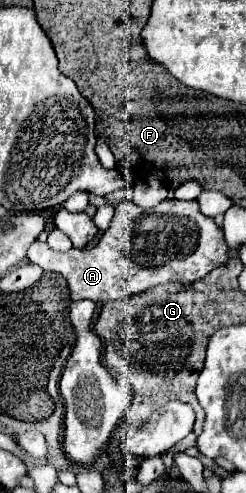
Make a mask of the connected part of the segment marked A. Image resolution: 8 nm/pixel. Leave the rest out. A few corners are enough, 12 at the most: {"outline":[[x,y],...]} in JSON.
{"outline":[[120,201],[94,249],[28,259],[72,301],[192,285],[230,257],[194,201]]}

